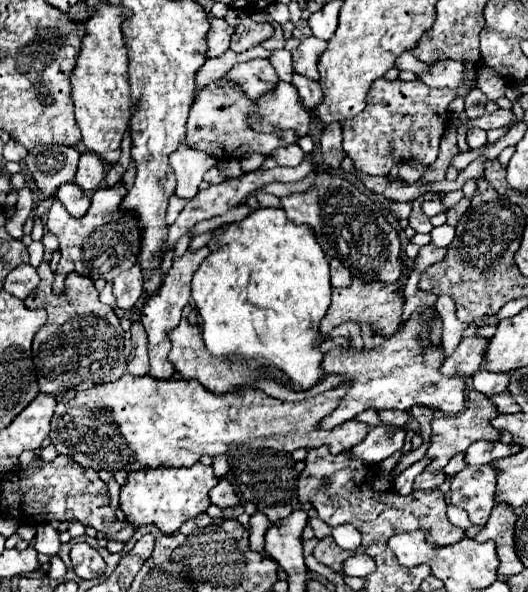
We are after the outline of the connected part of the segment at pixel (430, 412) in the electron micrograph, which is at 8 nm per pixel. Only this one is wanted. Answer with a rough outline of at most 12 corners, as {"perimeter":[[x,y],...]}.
{"perimeter":[[414,405],[412,419],[420,423],[422,443],[430,439],[434,409]]}

